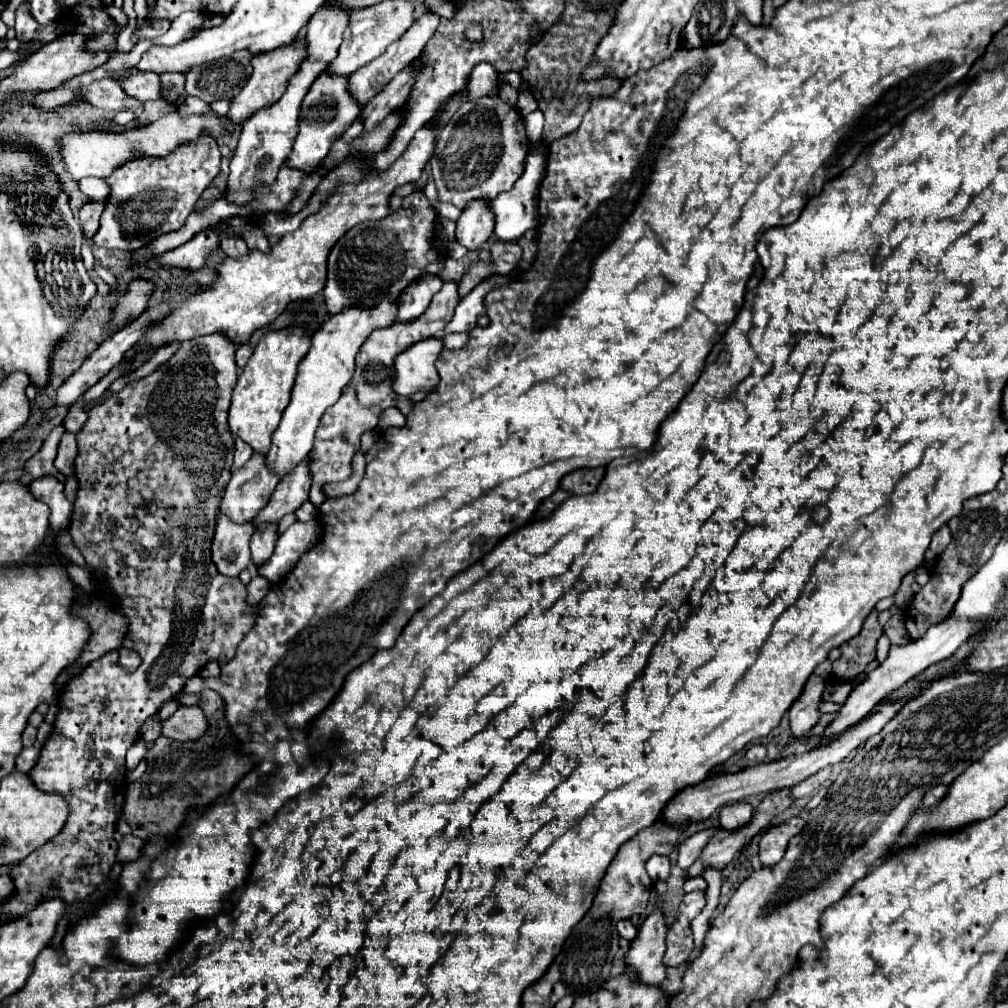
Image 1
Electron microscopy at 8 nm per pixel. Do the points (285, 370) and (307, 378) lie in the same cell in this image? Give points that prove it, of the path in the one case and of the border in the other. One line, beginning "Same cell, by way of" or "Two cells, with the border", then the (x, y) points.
Two cells, with the border (270, 449), (272, 434), (274, 434), (279, 426), (282, 414), (290, 403), (299, 363), (308, 353), (312, 336), (318, 328)

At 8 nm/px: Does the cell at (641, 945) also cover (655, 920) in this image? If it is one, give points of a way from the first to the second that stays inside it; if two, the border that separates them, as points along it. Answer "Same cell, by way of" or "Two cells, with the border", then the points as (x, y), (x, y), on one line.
Same cell, by way of (650, 925)

